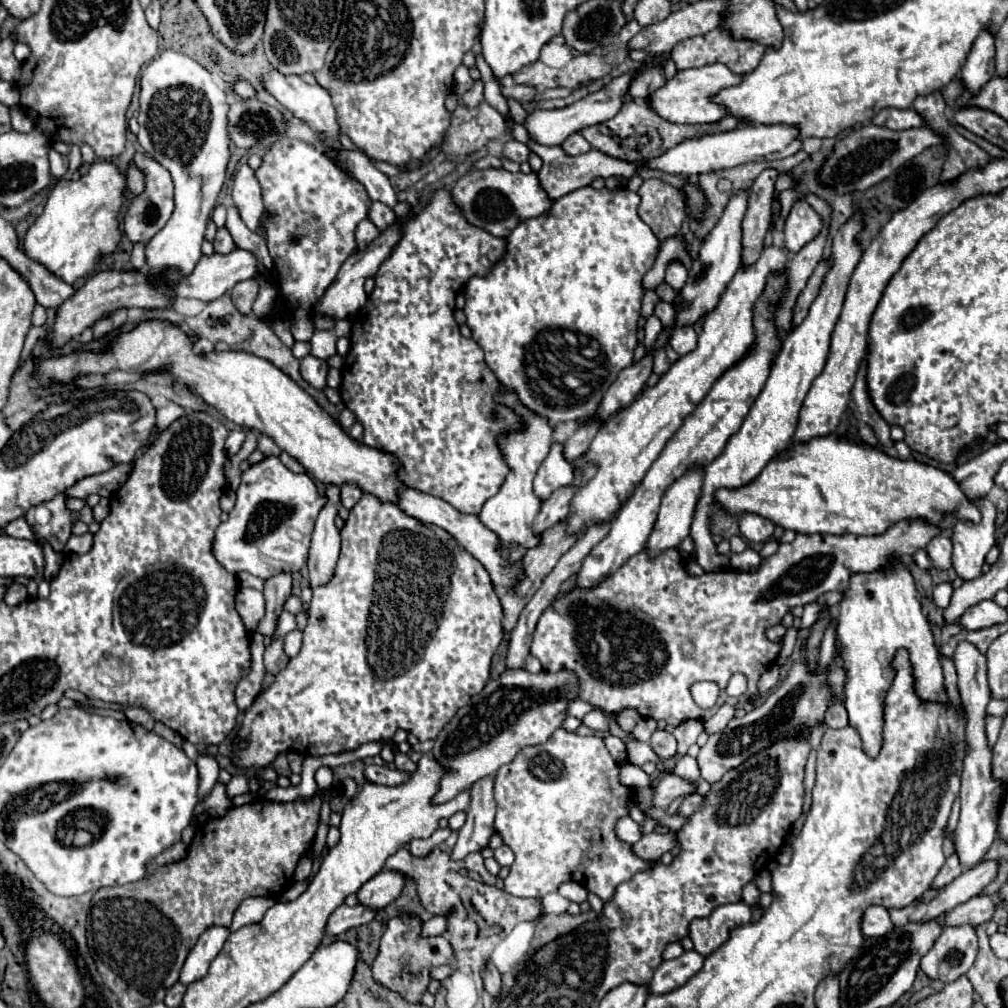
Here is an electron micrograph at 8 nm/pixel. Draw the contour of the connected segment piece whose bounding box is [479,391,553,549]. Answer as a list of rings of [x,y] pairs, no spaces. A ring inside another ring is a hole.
[[[503,391],[501,395],[495,395],[495,399],[503,405],[509,405],[517,415],[521,415],[521,419],[525,423],[525,431],[515,433],[515,435],[503,435],[501,451],[505,453],[505,461],[513,473],[507,475],[499,493],[485,501],[485,505],[479,513],[479,519],[485,527],[495,531],[505,543],[533,549],[541,543],[541,533],[535,533],[531,529],[537,515],[539,515],[539,507],[543,505],[543,501],[533,493],[533,479],[535,479],[537,469],[539,469],[539,441],[551,441],[553,429],[547,425],[545,419],[539,419],[539,415],[531,415],[531,411],[527,411],[523,405],[519,405],[515,393]]]

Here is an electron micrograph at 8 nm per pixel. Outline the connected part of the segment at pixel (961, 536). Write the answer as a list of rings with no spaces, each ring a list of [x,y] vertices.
[[[987,497],[979,499],[979,509],[981,509],[981,515],[983,515],[981,523],[959,521],[955,525],[953,535],[951,535],[951,539],[953,539],[953,569],[957,571],[957,577],[963,579],[963,581],[973,581],[973,579],[979,579],[983,575],[981,567],[985,563],[985,555],[995,545],[995,515],[997,515],[997,509]]]

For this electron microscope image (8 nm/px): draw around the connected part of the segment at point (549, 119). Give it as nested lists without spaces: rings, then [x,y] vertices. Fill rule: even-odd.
[[[637,69],[629,71],[627,75],[621,75],[617,79],[613,79],[607,87],[603,87],[601,91],[597,93],[591,93],[587,95],[585,99],[569,105],[569,107],[563,107],[563,109],[535,109],[533,113],[527,115],[523,127],[525,131],[529,133],[531,141],[539,143],[539,145],[561,145],[569,135],[581,131],[583,127],[589,127],[589,125],[597,125],[597,123],[603,123],[607,119],[611,119],[619,107],[621,107],[621,97],[623,93],[629,89],[629,83],[631,83],[631,75],[635,75]]]

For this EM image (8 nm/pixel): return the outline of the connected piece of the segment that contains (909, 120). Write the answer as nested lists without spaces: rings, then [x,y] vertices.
[[[887,107],[887,109],[881,109],[873,117],[873,123],[875,125],[883,125],[883,127],[891,127],[891,129],[899,131],[899,129],[923,127],[925,125],[925,119],[913,107],[909,107],[909,109],[893,109],[893,107]]]

